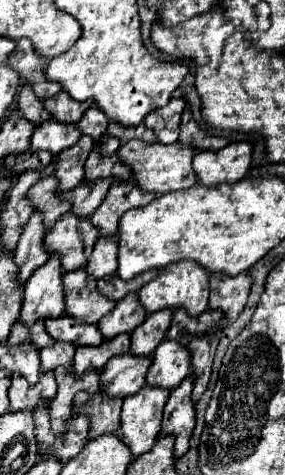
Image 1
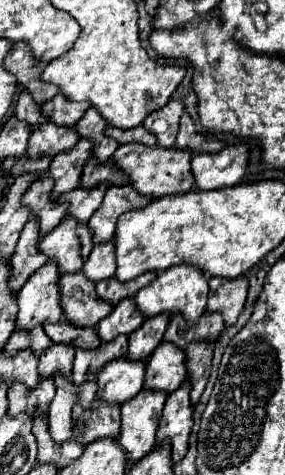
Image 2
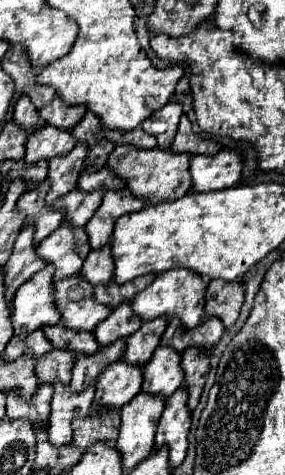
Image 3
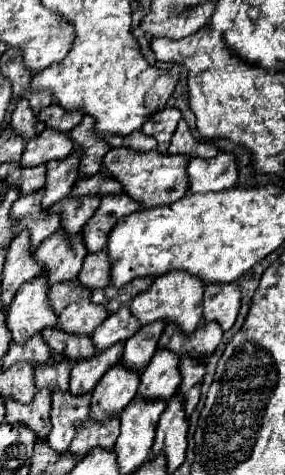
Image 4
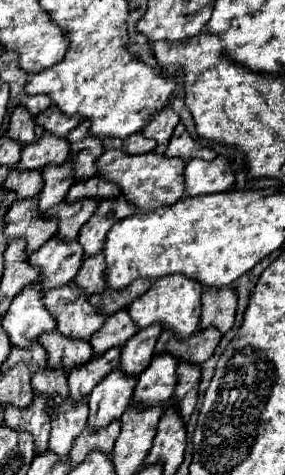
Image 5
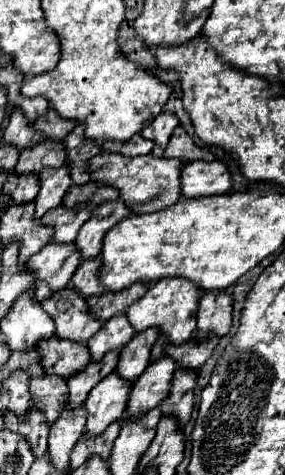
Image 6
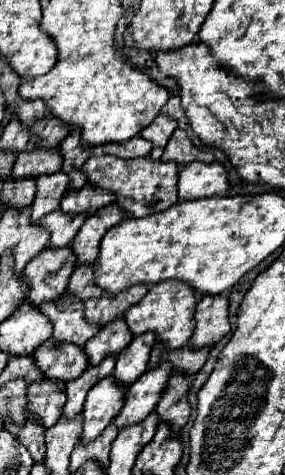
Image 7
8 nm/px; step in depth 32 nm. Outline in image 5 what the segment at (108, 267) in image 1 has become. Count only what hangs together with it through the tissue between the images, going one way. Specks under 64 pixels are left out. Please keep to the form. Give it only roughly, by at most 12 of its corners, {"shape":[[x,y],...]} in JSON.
{"shape":[[104,252],[86,256],[74,278],[88,294],[104,292]]}

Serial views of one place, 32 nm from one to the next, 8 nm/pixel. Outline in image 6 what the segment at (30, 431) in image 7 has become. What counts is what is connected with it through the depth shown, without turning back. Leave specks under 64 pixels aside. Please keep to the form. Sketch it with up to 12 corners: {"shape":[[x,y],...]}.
{"shape":[[36,406],[18,418],[4,414],[4,426],[26,436],[36,458],[46,454],[46,416]]}

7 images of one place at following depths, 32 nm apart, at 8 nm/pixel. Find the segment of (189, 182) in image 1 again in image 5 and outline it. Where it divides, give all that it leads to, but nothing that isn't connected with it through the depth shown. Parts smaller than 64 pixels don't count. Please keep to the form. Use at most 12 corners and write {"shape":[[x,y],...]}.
{"shape":[[106,150],[98,168],[140,212],[184,196],[180,158]]}

